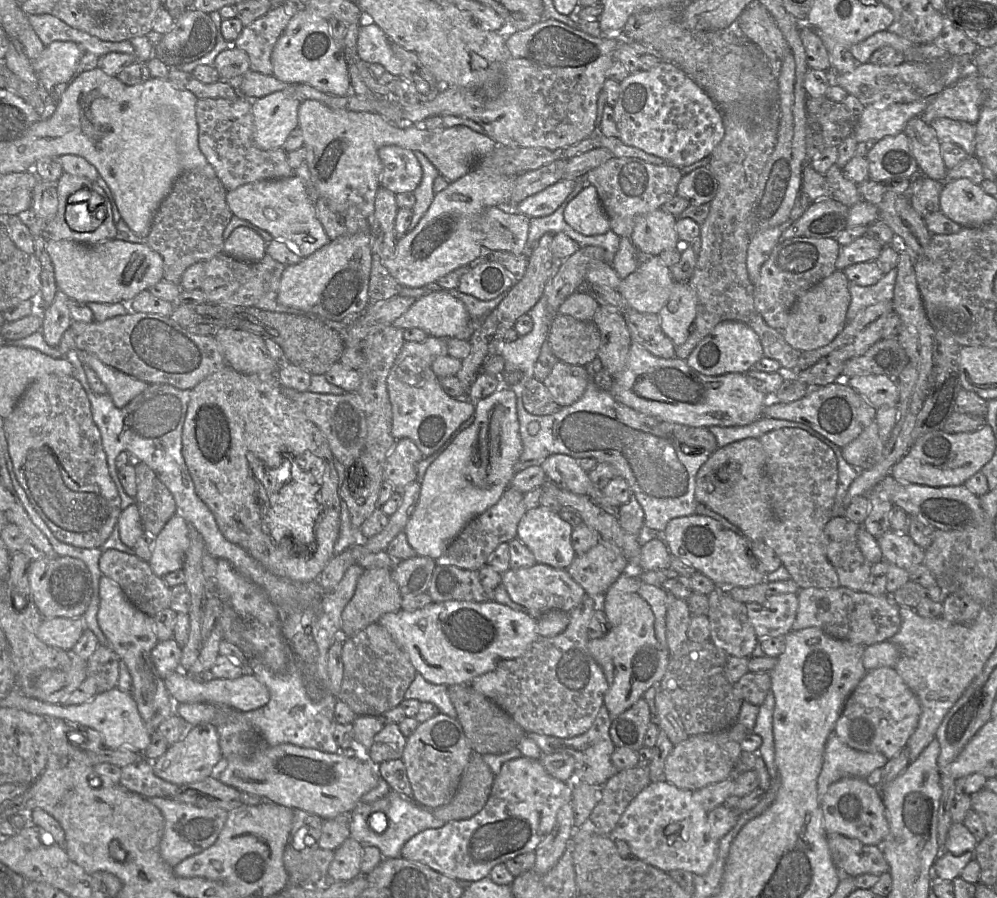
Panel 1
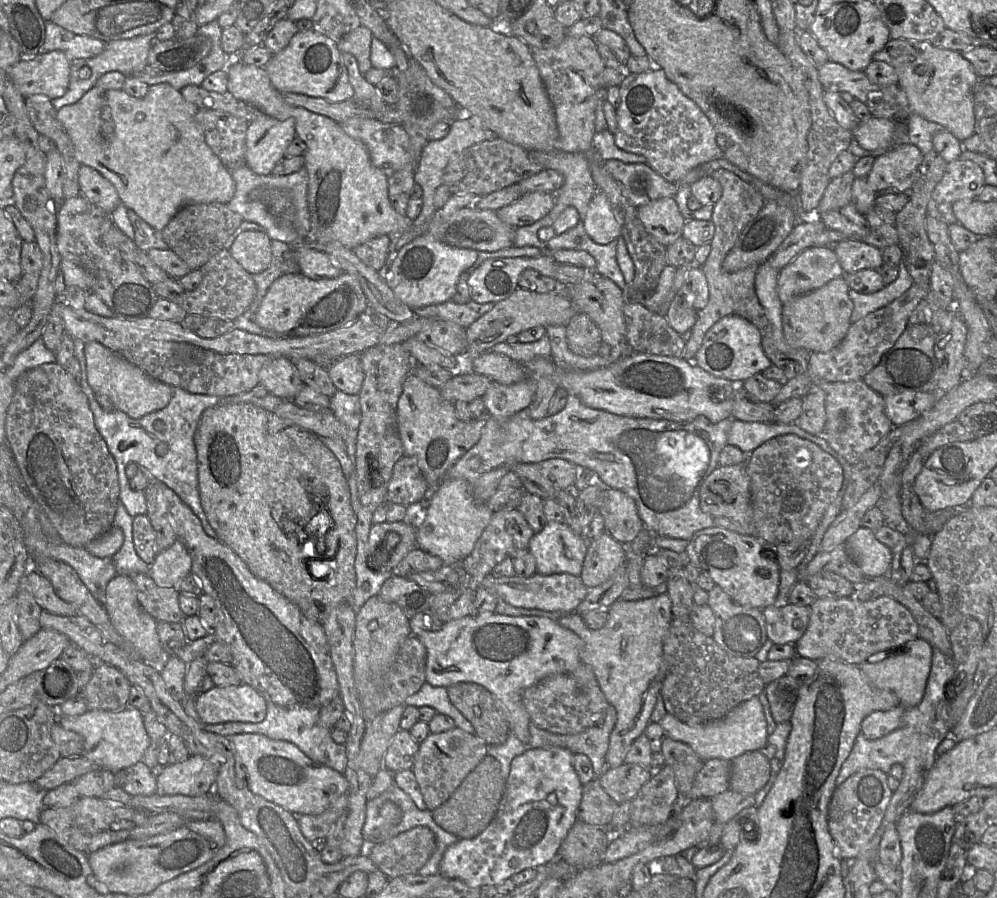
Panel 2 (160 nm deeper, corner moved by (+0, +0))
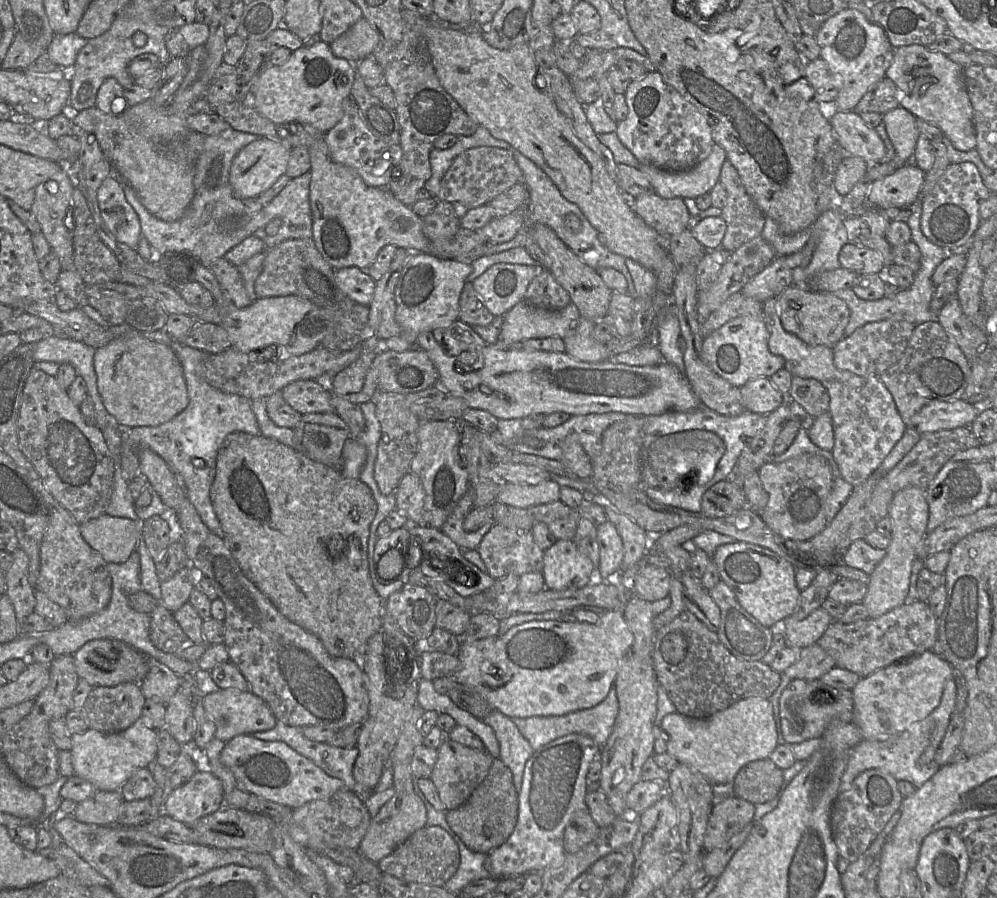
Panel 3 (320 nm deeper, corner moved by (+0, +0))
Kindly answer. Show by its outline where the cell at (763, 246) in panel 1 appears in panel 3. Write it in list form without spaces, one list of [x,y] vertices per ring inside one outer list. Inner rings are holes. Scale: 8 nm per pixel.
[[[777,298],[764,301],[762,306],[770,334],[769,350],[785,359],[785,368],[793,376],[817,379],[828,390],[835,435],[832,454],[844,479],[853,487],[858,486],[880,468],[907,429],[892,394],[877,376],[859,376],[839,369],[834,362],[833,347],[807,344],[785,330],[778,312]]]

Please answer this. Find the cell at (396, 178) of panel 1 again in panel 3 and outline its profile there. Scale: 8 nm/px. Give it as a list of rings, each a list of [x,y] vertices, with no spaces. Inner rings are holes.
[[[349,95],[343,101],[343,117],[325,134],[330,156],[336,163],[351,167],[371,187],[387,188],[394,168],[402,158],[400,144],[387,144],[376,137],[361,117],[359,107]]]

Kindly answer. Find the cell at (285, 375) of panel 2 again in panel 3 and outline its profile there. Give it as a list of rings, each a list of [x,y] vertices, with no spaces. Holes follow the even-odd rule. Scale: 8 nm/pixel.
[[[314,379],[296,380],[281,390],[284,400],[300,414],[334,412],[328,385]]]

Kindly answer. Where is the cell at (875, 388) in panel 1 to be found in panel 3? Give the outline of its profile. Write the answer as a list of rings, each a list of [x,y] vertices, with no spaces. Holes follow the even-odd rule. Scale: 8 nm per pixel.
[[[964,400],[934,401],[923,406],[911,419],[912,427],[921,435],[957,427],[969,427],[981,406]]]

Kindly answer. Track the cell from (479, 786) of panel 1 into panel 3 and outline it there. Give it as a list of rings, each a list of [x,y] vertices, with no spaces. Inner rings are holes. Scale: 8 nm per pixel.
[[[494,758],[489,772],[468,800],[460,807],[445,811],[448,825],[471,850],[490,853],[512,834],[518,818],[518,790],[511,770],[499,758]]]

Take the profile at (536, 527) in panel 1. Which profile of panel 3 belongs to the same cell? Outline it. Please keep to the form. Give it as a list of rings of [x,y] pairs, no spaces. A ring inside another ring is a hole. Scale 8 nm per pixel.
[[[557,540],[544,551],[541,573],[545,589],[581,588],[596,580],[596,566],[574,541]]]

